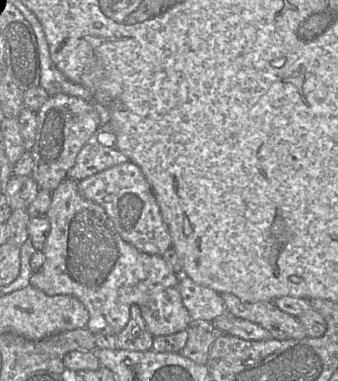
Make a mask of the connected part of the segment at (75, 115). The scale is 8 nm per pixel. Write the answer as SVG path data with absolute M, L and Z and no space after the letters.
M69 94L49 96L37 112L36 139L31 150L33 169L31 177L39 189L53 192L67 178L76 157L99 127L99 115L86 100Z

